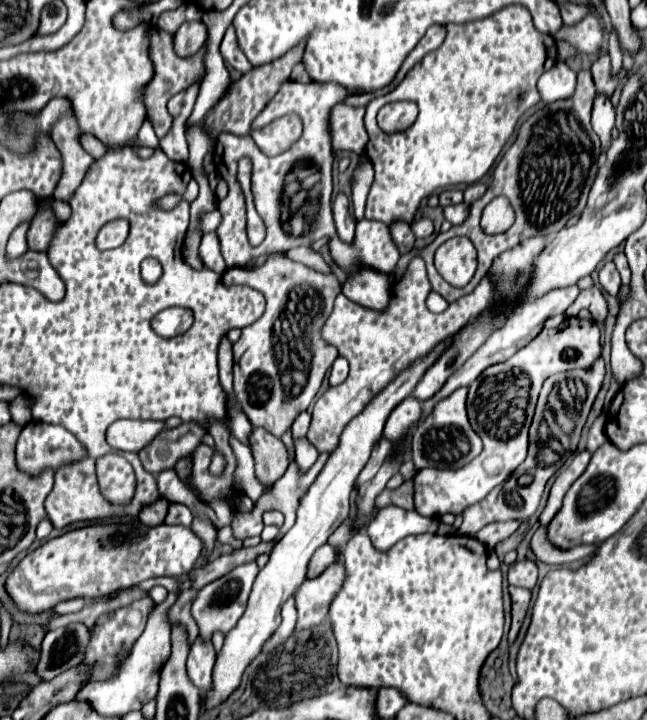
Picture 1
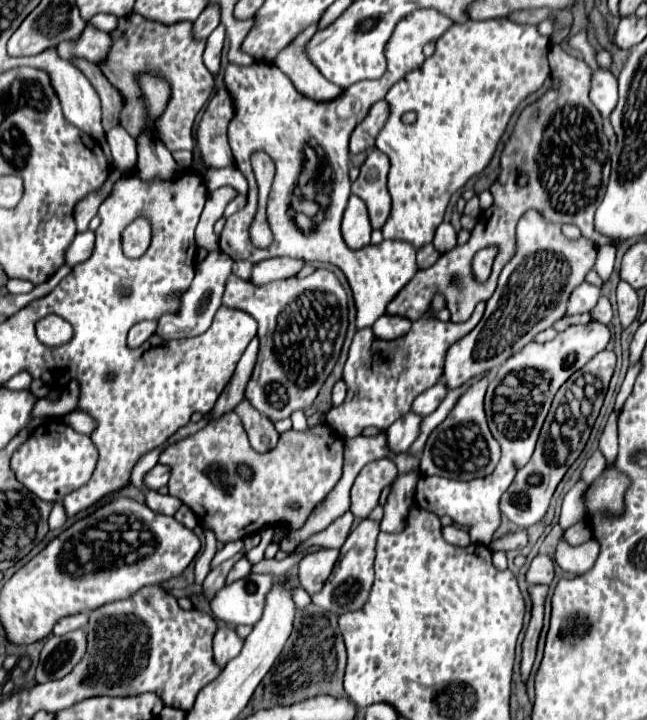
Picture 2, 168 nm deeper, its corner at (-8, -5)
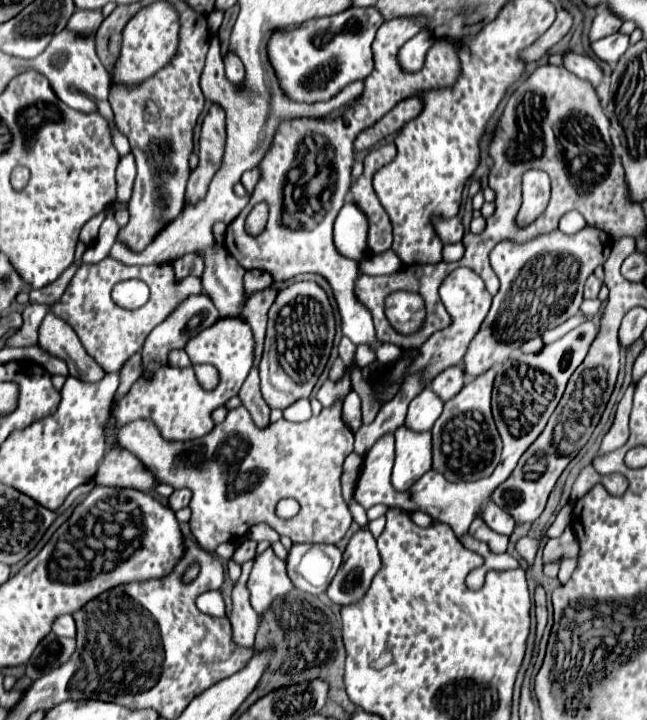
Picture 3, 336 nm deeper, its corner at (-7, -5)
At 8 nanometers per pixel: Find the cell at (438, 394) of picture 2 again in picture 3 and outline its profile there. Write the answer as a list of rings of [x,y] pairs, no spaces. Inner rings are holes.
[[[451,367],[445,369],[443,373],[439,373],[439,377],[435,377],[435,381],[431,383],[431,389],[435,391],[435,395],[441,401],[449,401],[453,395],[457,395],[461,391],[461,387],[465,385],[465,377],[463,377],[463,367]]]

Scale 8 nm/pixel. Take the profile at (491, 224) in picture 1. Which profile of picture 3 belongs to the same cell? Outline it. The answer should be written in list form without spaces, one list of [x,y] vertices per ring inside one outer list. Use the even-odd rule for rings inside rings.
[[[585,227],[575,235],[565,235],[555,229],[525,243],[509,239],[499,241],[489,253],[489,261],[501,281],[501,289],[493,297],[485,321],[463,357],[463,371],[467,377],[477,377],[491,365],[507,361],[525,341],[579,313],[585,279],[605,261],[605,241],[603,235],[591,227]]]

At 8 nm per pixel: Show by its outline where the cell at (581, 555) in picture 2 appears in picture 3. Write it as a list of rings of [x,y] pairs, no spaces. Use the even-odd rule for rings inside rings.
[[[573,557],[573,559],[563,559],[563,561],[561,561],[561,567],[559,567],[559,581],[565,583],[565,581],[573,575],[575,567],[577,567],[577,557]]]

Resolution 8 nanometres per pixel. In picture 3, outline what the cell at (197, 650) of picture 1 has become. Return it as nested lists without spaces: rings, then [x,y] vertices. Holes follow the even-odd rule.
[[[253,559],[243,563],[243,573],[233,587],[233,611],[229,615],[229,621],[233,627],[233,643],[239,647],[253,647],[255,633],[259,627],[259,615],[251,611],[251,605],[247,601],[247,589],[245,589],[251,567],[253,567]]]

